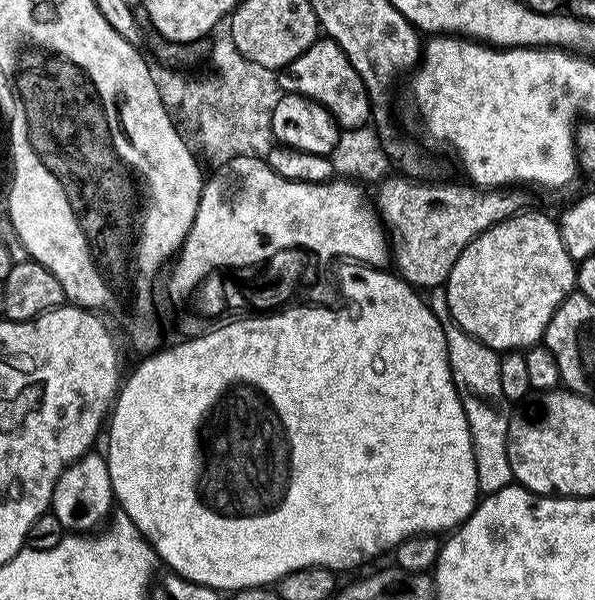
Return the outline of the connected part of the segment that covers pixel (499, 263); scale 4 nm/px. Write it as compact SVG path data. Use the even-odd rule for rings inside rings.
M521 210L516 216L497 222L473 238L473 242L461 250L461 258L453 262L453 270L445 285L447 305L457 326L500 354L536 347L561 302L577 288L577 264L569 250L565 250L558 223L543 212L527 211Z

